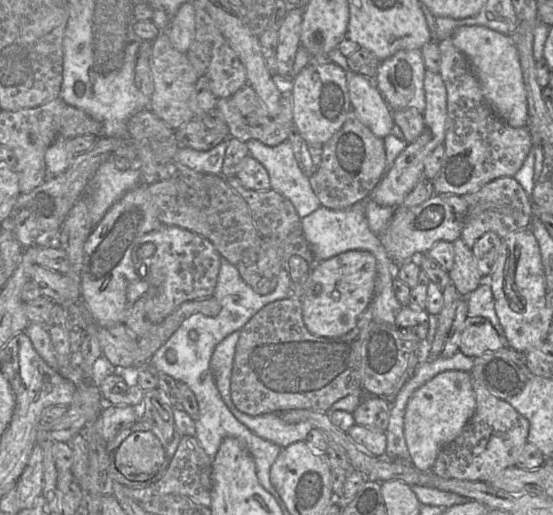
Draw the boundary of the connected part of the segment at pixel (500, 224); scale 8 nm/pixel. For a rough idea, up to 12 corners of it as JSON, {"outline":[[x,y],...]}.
{"outline":[[514,177],[399,206],[378,236],[399,265],[439,241],[530,229]]}

